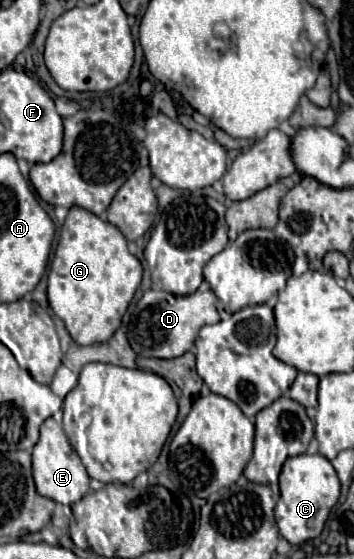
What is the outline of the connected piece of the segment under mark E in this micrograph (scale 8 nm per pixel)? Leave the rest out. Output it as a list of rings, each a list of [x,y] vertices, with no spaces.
[[[52,417],[46,419],[40,427],[40,439],[32,451],[32,465],[34,465],[34,481],[38,493],[56,503],[72,505],[80,501],[90,489],[90,475],[86,473],[76,451],[70,447],[62,425],[58,425]]]

